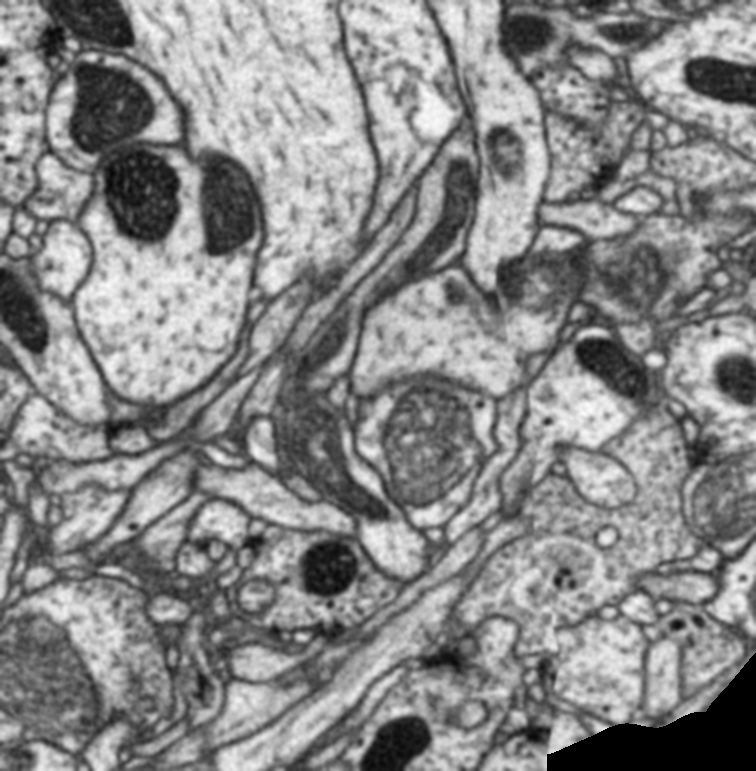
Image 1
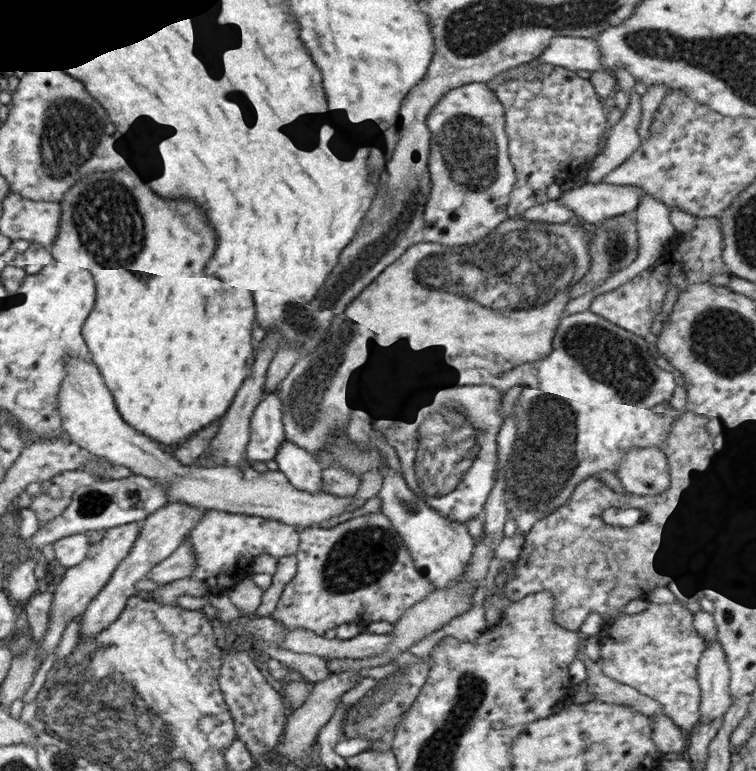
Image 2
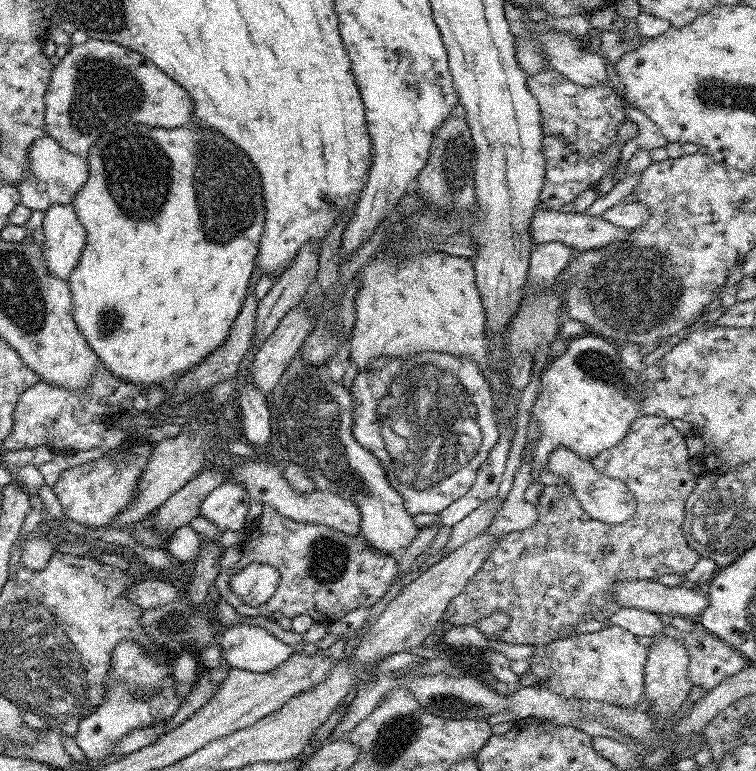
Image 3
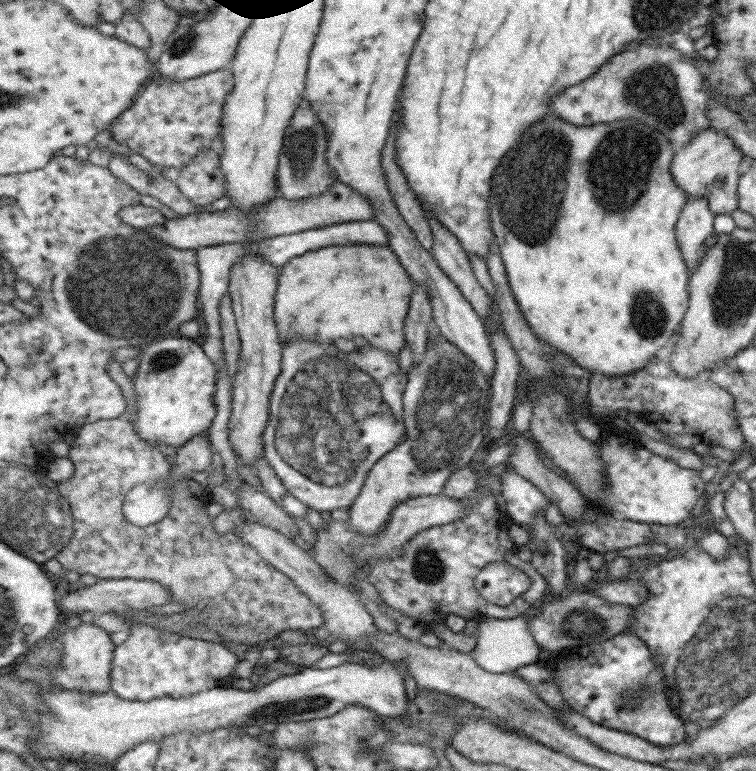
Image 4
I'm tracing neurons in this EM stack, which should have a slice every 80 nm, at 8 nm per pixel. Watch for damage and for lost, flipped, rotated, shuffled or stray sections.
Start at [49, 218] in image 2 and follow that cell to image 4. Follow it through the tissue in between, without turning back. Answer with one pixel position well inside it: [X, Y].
[708, 166]

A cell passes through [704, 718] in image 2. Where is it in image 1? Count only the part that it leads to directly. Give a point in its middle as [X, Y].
[664, 678]

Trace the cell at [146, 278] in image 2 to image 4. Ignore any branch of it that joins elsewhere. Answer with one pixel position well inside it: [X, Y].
[585, 218]

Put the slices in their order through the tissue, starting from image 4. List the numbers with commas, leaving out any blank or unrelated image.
4, 3, 1, 2

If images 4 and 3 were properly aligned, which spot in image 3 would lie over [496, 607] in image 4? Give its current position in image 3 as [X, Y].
[259, 607]

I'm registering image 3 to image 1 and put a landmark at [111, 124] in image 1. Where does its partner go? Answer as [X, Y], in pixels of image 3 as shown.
[110, 111]

